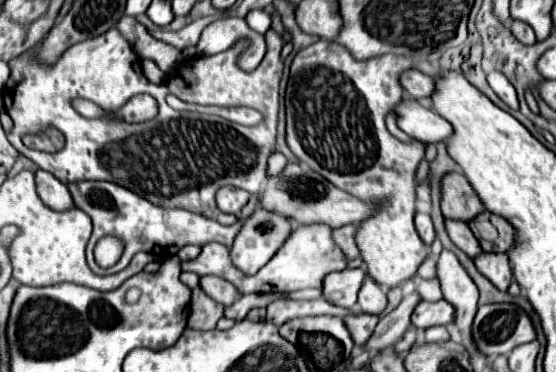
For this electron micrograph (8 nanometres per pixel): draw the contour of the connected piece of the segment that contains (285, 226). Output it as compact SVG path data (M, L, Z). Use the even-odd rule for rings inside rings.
M258 207L242 225L230 249L232 261L244 273L264 267L292 233L290 219Z

